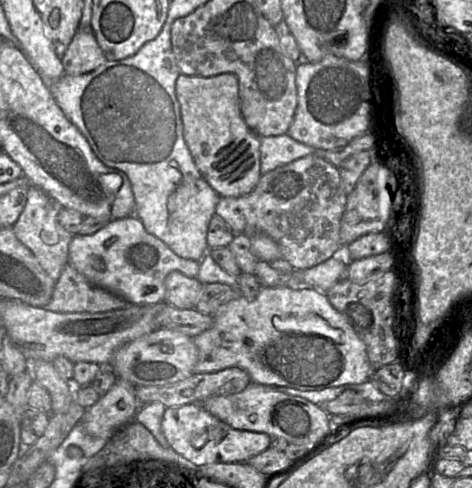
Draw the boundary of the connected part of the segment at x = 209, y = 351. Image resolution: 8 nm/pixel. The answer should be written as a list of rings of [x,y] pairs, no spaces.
[[[263,286],[255,300],[240,295],[213,314],[212,326],[193,337],[198,349],[194,373],[226,368],[245,370],[251,381],[316,391],[370,381],[373,373],[366,346],[342,313],[316,288]]]

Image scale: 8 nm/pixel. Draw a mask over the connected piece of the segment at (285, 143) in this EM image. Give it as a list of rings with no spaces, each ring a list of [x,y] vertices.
[[[287,134],[260,137],[260,173],[268,173],[316,151],[316,148],[298,142]]]

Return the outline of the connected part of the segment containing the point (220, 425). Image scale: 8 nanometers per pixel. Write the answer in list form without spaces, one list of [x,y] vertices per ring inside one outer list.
[[[200,403],[166,407],[161,430],[169,446],[192,467],[212,463],[247,462],[271,445],[271,436],[265,433],[234,429],[210,414]]]

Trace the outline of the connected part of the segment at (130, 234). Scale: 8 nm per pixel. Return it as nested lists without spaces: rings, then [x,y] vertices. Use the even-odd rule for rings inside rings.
[[[135,215],[112,220],[92,235],[74,235],[69,245],[68,263],[92,284],[118,295],[130,304],[151,305],[163,302],[164,280],[172,271],[194,278],[200,262],[181,258],[164,242],[147,232]]]

